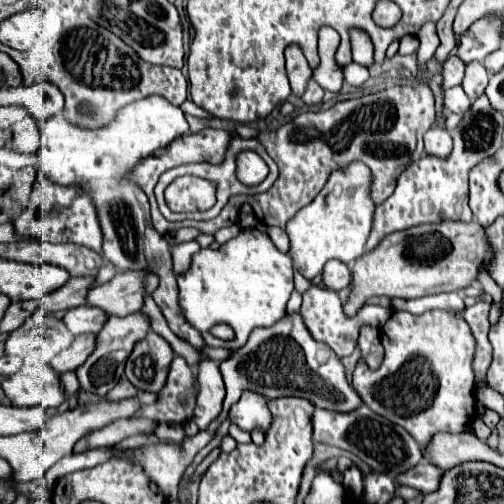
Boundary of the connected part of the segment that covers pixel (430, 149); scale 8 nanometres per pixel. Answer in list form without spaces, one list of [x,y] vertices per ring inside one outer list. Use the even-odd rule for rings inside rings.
[[[432,127],[426,135],[424,135],[424,149],[430,155],[448,155],[452,147],[452,139],[450,133],[442,127]]]

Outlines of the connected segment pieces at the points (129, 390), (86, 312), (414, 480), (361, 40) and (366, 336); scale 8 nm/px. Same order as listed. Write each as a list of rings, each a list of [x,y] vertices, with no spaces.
[[[122,377],[122,379],[118,381],[118,385],[116,385],[104,399],[124,399],[126,395],[134,395],[134,391],[136,391],[136,387],[134,387],[126,377]]]
[[[74,307],[70,311],[66,311],[66,315],[62,317],[64,325],[68,327],[68,331],[72,335],[84,335],[84,333],[98,333],[102,329],[102,323],[106,323],[106,315],[102,315],[102,311],[96,311],[96,307]]]
[[[422,461],[416,467],[412,467],[410,471],[400,473],[394,481],[398,485],[408,485],[422,493],[430,493],[430,491],[434,491],[434,487],[438,487],[438,475],[442,475],[442,469],[434,467],[432,463]]]
[[[350,31],[350,37],[352,37],[352,61],[364,67],[370,67],[374,63],[370,39],[366,39],[362,31]]]
[[[362,327],[358,347],[362,353],[362,361],[374,371],[380,367],[384,359],[384,347],[380,343],[380,331],[374,327]]]

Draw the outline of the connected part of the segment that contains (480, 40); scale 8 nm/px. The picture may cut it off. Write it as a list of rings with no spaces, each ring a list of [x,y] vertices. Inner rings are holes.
[[[480,19],[460,35],[454,55],[464,63],[482,61],[488,53],[500,47],[500,27],[498,19]]]

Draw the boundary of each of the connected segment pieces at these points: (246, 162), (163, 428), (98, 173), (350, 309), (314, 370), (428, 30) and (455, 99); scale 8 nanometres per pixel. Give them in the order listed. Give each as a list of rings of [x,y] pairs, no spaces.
[[[244,151],[238,155],[238,179],[242,179],[242,183],[258,185],[266,175],[268,167],[256,153]]]
[[[160,423],[156,429],[156,435],[160,439],[172,439],[172,441],[180,443],[184,439],[184,429],[180,423]]]
[[[154,95],[122,107],[116,119],[108,127],[98,131],[78,129],[66,123],[62,115],[56,115],[42,131],[38,131],[36,121],[32,119],[32,115],[28,115],[24,121],[12,127],[12,139],[8,141],[8,147],[20,153],[40,153],[42,169],[52,181],[60,185],[82,183],[82,187],[90,191],[102,223],[104,259],[114,263],[118,271],[126,271],[126,267],[130,267],[134,271],[150,271],[158,275],[160,283],[158,289],[152,293],[152,299],[162,309],[168,327],[180,339],[200,349],[204,347],[202,339],[198,339],[194,327],[190,327],[190,323],[186,323],[182,315],[178,315],[178,285],[172,269],[170,245],[162,235],[158,235],[158,231],[154,231],[150,223],[150,205],[146,193],[142,193],[140,187],[134,187],[134,183],[126,179],[126,171],[130,171],[130,167],[134,167],[138,159],[144,159],[146,155],[150,155],[150,151],[166,147],[170,141],[184,133],[188,133],[188,123],[182,109]]]
[[[442,221],[436,225],[418,225],[406,231],[394,231],[386,235],[376,249],[364,253],[352,263],[352,291],[344,311],[352,317],[370,297],[380,295],[392,299],[414,299],[464,289],[474,281],[478,267],[482,267],[486,259],[490,259],[490,245],[486,245],[484,227],[478,227],[474,221]]]
[[[298,313],[290,315],[290,319],[280,319],[268,329],[254,329],[248,343],[234,351],[230,359],[220,363],[220,373],[226,385],[226,411],[240,399],[242,389],[252,389],[266,395],[268,399],[302,397],[308,399],[314,407],[340,413],[356,411],[362,405],[360,395],[346,379],[342,361],[328,345],[310,339],[310,333],[306,333]]]
[[[426,23],[422,27],[422,31],[418,31],[418,39],[420,39],[420,49],[418,49],[418,61],[420,65],[424,65],[424,61],[428,61],[436,47],[438,47],[438,35],[436,35],[436,25],[434,23]]]
[[[452,87],[444,91],[444,109],[462,115],[466,111],[466,107],[470,107],[470,101],[466,97],[466,93],[462,91],[462,87]]]

